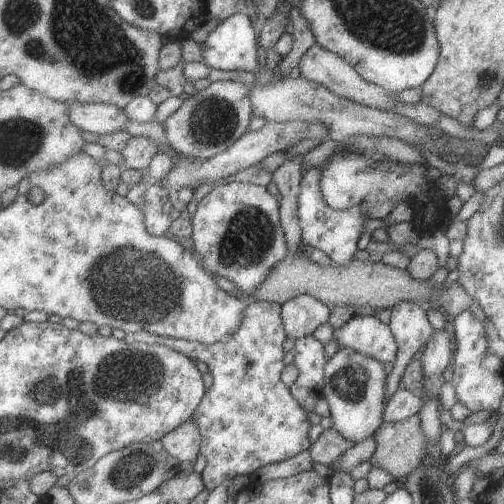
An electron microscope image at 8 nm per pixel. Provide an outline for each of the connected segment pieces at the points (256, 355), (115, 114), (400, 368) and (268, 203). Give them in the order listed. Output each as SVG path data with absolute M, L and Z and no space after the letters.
M266 301L251 303L246 309L246 316L243 318L239 331L225 341L209 345L200 341L153 335L145 330L139 333L122 333L122 339L127 344L164 345L185 354L188 358L202 361L208 366L214 382L195 412L193 420L202 435L200 454L206 459L202 477L210 492L235 476L247 475L253 479L259 468L267 464L283 462L311 448L309 430L312 425L308 412L294 398L291 388L281 380L281 374L285 370L285 340L288 338L282 312L283 306L278 303Z
M71 103L68 110L75 126L95 135L124 130L130 120L123 109L108 103Z
M404 301L391 309L390 326L399 344L398 360L386 381L386 397L389 399L401 389L401 382L409 364L425 349L436 332L427 318L427 312L419 303Z
M231 182L215 187L198 202L196 214L192 218L195 250L204 258L205 265L215 276L231 281L241 295L254 294L269 278L271 270L289 254L281 209L281 202L263 186L249 182Z

